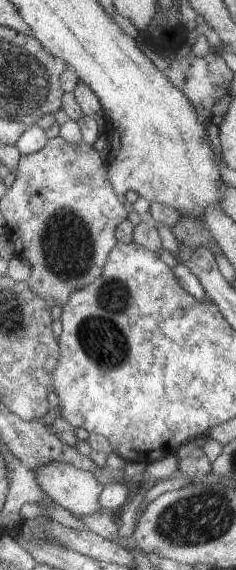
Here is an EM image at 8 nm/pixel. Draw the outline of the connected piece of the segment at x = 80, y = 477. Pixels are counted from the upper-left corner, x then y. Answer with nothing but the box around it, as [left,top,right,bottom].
[34,462,104,517]

